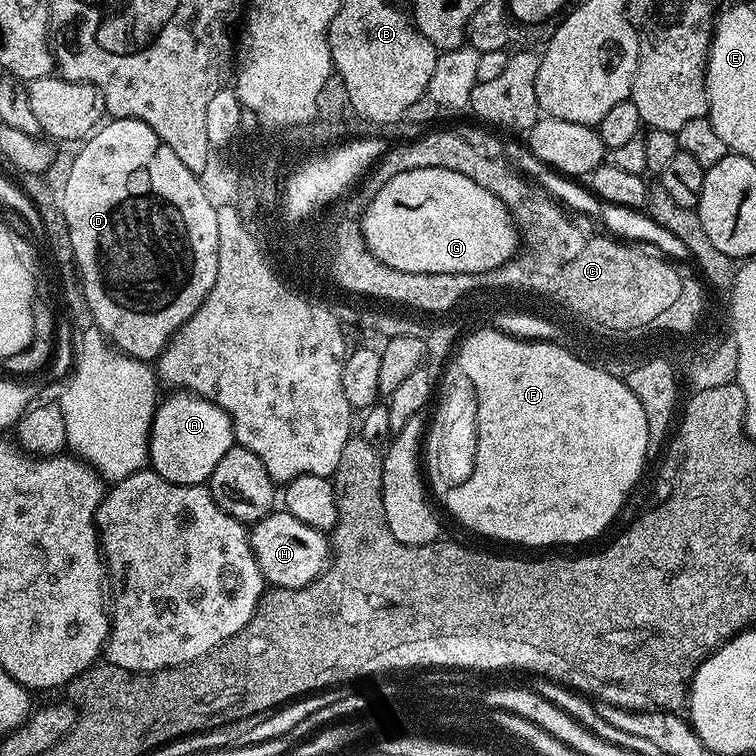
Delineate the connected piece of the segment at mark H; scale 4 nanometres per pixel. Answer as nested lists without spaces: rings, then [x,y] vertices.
[[[273,510],[266,518],[251,525],[248,541],[265,581],[272,588],[304,588],[324,573],[330,563],[330,540],[314,526],[298,522],[290,513]]]

